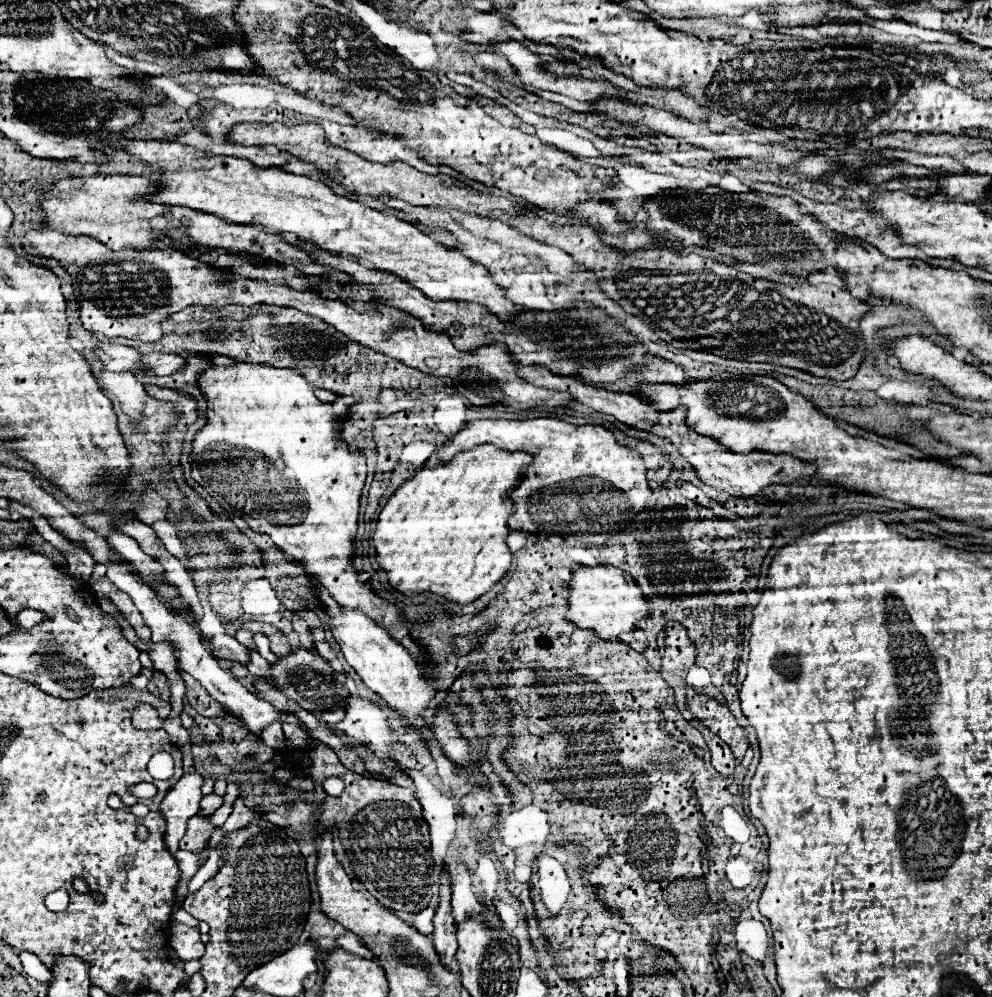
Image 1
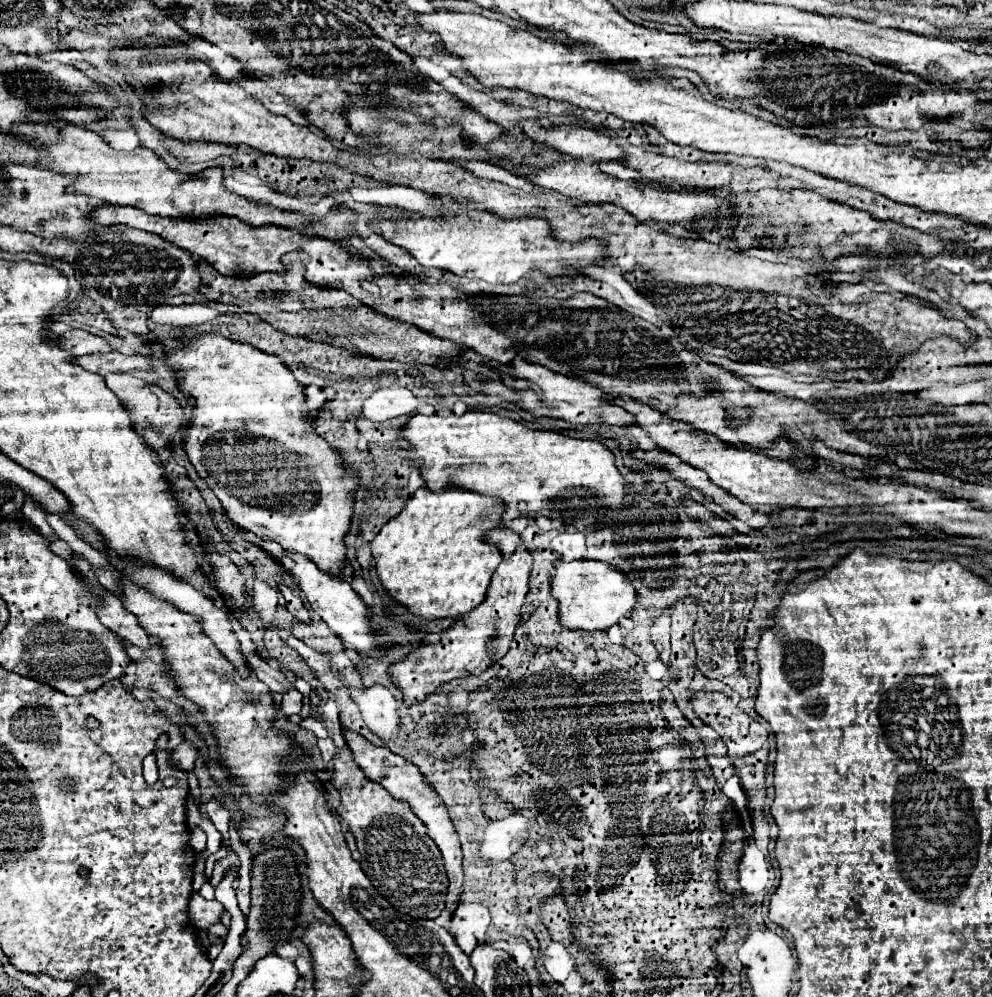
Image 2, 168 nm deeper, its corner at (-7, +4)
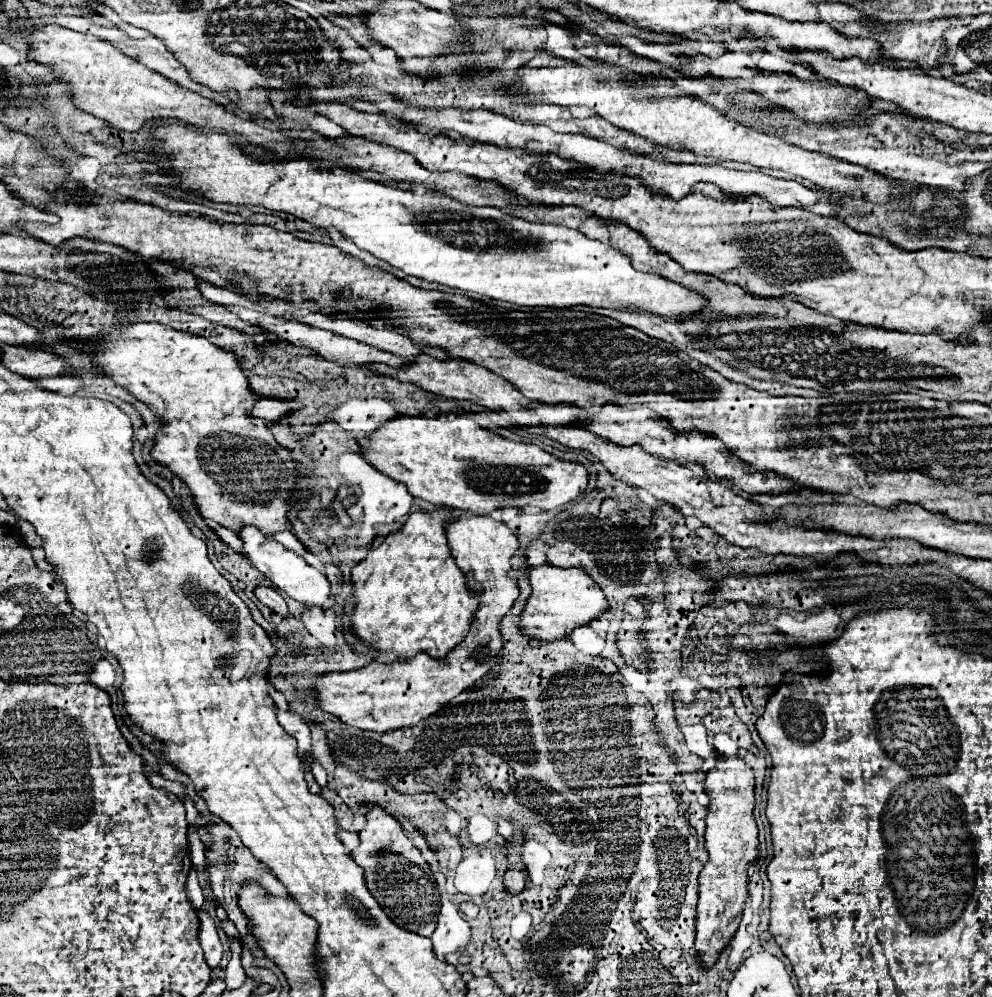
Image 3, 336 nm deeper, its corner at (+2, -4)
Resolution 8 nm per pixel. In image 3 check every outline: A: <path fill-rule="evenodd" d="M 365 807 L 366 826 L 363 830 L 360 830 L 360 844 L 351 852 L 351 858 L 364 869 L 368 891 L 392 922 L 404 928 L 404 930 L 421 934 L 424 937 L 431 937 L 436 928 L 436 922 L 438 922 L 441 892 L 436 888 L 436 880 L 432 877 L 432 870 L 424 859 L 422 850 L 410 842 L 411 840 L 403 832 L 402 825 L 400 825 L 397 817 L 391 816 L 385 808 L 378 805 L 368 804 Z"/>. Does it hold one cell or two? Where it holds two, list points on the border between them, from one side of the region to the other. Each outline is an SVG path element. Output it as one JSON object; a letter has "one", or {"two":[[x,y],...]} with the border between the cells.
{"A":"one"}

